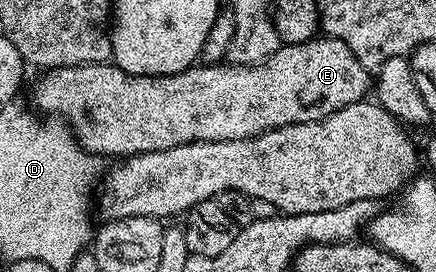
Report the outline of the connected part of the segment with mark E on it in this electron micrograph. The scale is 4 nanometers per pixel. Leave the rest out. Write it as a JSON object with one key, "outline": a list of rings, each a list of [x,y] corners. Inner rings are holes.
{"outline":[[[323,34],[302,42],[301,44],[285,44],[280,47],[270,58],[266,58],[263,64],[234,64],[221,62],[219,64],[206,64],[193,66],[173,76],[131,76],[126,70],[122,70],[115,62],[103,64],[79,64],[78,66],[66,66],[65,68],[49,68],[43,73],[44,76],[36,84],[32,92],[32,100],[44,112],[53,112],[53,117],[66,122],[77,144],[85,152],[92,155],[107,158],[127,158],[142,152],[157,152],[183,144],[193,144],[196,140],[241,140],[247,136],[256,136],[259,132],[267,132],[270,128],[281,128],[287,124],[301,124],[302,122],[314,122],[334,114],[351,104],[359,104],[365,99],[364,96],[370,92],[370,72],[362,67],[354,58],[354,54],[341,40],[335,40],[332,36]]]}

